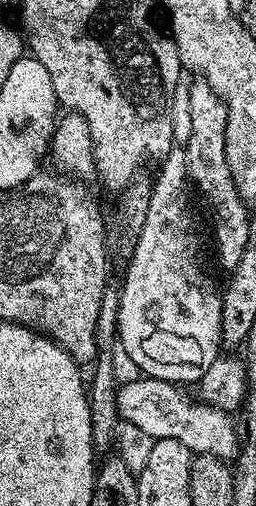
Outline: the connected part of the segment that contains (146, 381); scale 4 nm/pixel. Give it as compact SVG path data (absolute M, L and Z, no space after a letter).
M135 376L132 382L127 382L118 387L115 391L117 408L119 416L123 422L132 422L147 433L151 439L172 438L173 440L181 440L181 444L185 444L185 448L189 448L194 455L196 454L212 454L224 460L234 459L239 453L239 431L237 422L228 411L219 410L215 406L210 406L207 402L199 401L198 397L186 394L182 385L166 382L165 380L157 380L146 376Z

